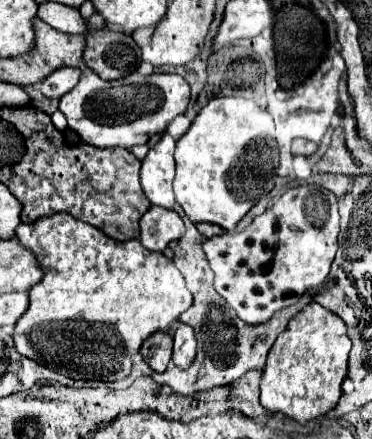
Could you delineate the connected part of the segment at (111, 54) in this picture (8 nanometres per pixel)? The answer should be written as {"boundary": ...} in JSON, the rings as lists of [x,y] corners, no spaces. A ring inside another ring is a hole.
{"boundary":[[[88,31],[84,63],[102,79],[122,79],[138,69],[140,47],[130,35],[120,31]]]}

